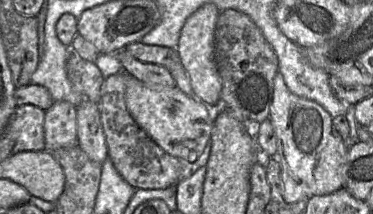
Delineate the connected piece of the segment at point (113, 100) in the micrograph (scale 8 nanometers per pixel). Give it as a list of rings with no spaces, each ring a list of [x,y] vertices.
[[[119,72],[104,78],[99,111],[106,139],[107,155],[119,175],[135,189],[163,189],[177,185],[179,159],[166,153],[142,130],[129,114],[125,104],[126,74]]]

